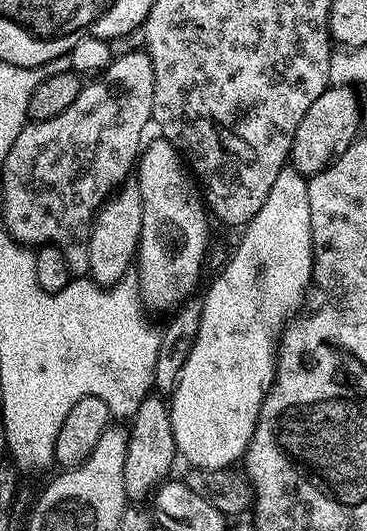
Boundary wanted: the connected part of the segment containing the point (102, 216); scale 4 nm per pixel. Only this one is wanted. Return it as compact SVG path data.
M124 183L104 201L95 220L91 222L91 234L87 240L89 276L96 285L106 287L116 285L122 277L128 276L130 267L139 252L141 235L141 215L143 200L138 184Z

